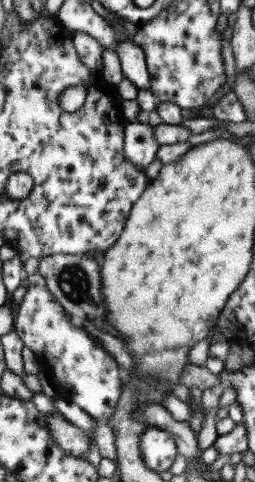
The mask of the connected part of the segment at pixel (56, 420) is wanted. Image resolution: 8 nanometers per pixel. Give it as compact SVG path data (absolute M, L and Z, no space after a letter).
M59 412L48 415L49 428L53 432L54 440L58 441L60 448L68 456L88 459L90 455L90 439L86 431L70 423Z

